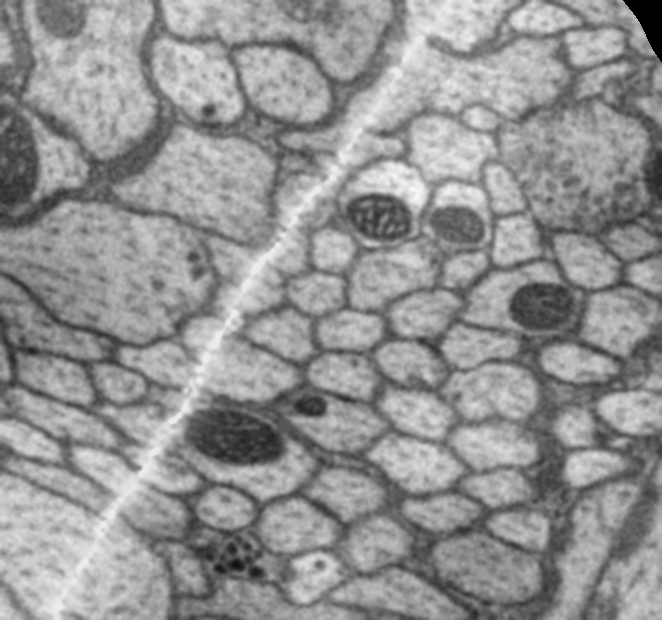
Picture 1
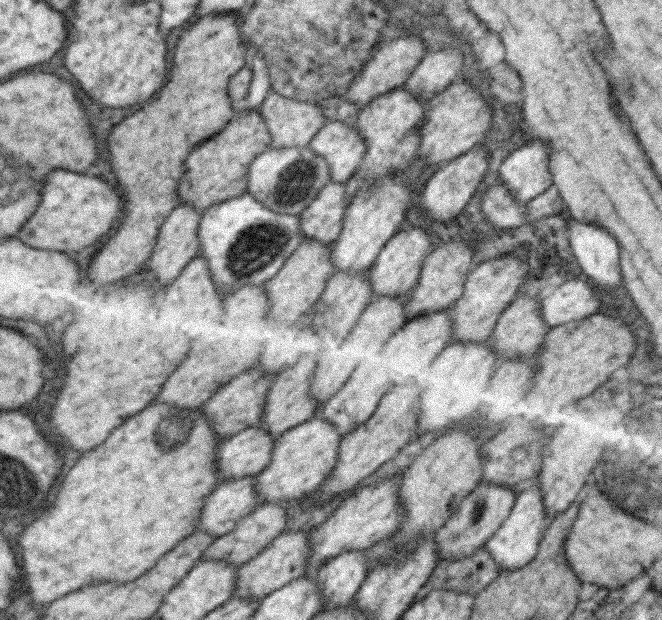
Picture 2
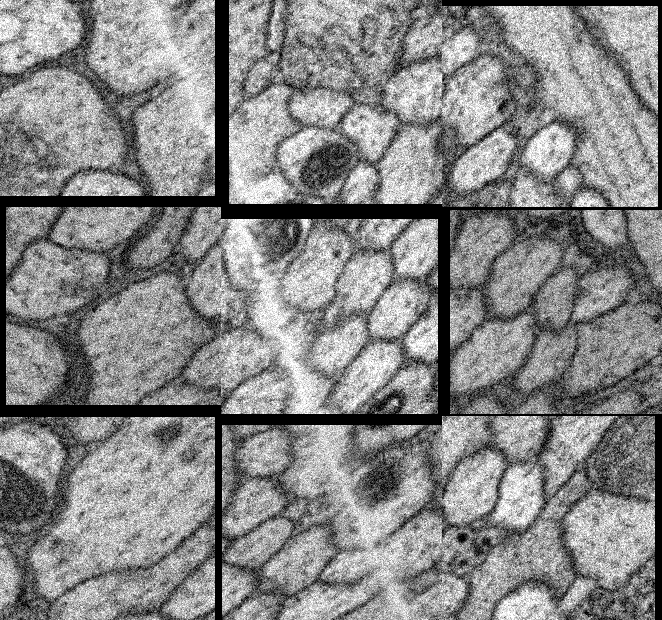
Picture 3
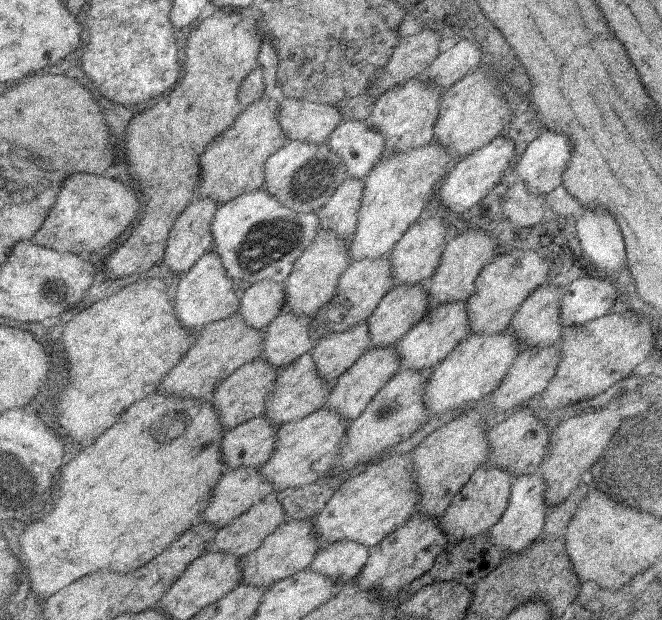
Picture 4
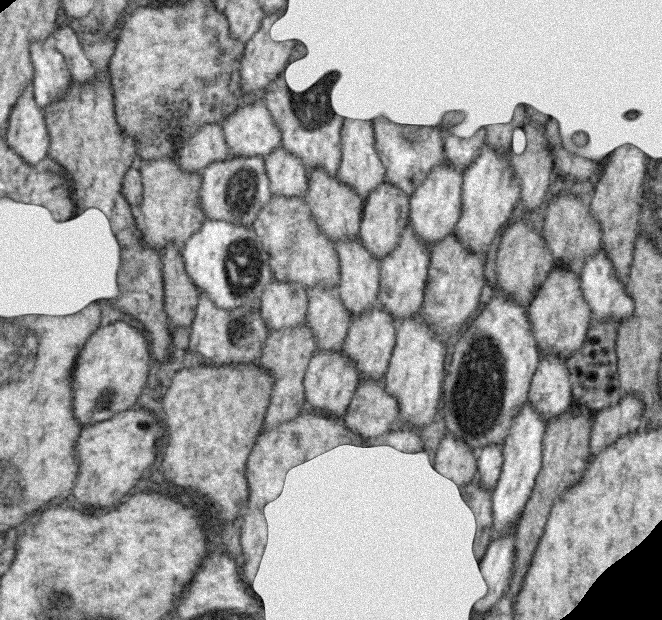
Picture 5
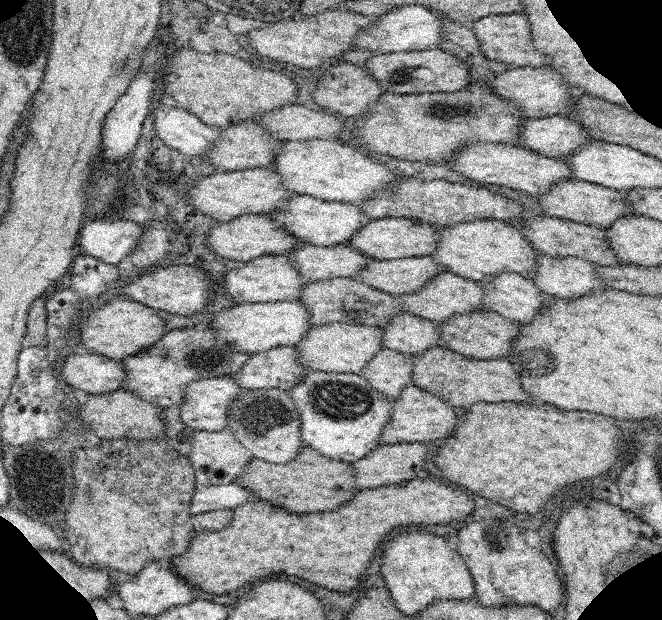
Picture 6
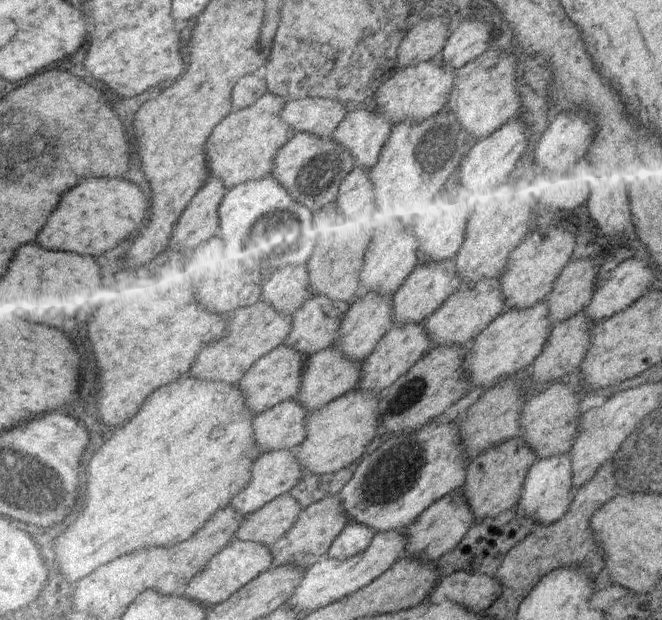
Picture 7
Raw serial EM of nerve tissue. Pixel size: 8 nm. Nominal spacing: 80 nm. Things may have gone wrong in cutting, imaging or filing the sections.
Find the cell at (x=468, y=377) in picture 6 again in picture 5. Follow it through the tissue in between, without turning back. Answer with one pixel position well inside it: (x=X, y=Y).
(x=287, y=354)

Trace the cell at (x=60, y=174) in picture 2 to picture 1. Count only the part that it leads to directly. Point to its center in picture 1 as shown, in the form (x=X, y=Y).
(x=286, y=85)

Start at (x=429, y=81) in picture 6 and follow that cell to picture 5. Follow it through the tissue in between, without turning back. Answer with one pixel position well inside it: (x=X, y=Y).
(x=561, y=316)

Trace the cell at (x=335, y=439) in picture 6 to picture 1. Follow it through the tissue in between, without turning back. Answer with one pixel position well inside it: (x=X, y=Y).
(x=382, y=206)

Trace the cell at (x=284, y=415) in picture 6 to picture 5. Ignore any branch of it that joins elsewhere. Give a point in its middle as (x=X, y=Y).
(x=237, y=189)

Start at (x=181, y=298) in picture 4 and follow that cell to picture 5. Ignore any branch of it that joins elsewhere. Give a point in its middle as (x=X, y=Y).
(x=219, y=335)

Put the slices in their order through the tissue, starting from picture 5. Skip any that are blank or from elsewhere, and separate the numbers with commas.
5, 1, 7, 3, 4, 2, 6

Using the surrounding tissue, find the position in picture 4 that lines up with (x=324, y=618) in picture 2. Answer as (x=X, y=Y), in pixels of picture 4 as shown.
(x=317, y=616)

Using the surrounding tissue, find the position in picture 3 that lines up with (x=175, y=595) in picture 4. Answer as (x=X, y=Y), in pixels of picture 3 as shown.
(x=171, y=605)

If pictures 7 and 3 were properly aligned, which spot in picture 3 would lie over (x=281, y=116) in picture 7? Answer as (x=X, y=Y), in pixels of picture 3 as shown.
(x=295, y=104)

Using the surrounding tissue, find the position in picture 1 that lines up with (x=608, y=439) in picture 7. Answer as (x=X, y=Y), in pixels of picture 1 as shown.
(x=376, y=598)

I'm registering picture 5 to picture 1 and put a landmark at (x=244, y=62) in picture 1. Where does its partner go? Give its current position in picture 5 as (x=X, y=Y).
(x=85, y=418)

